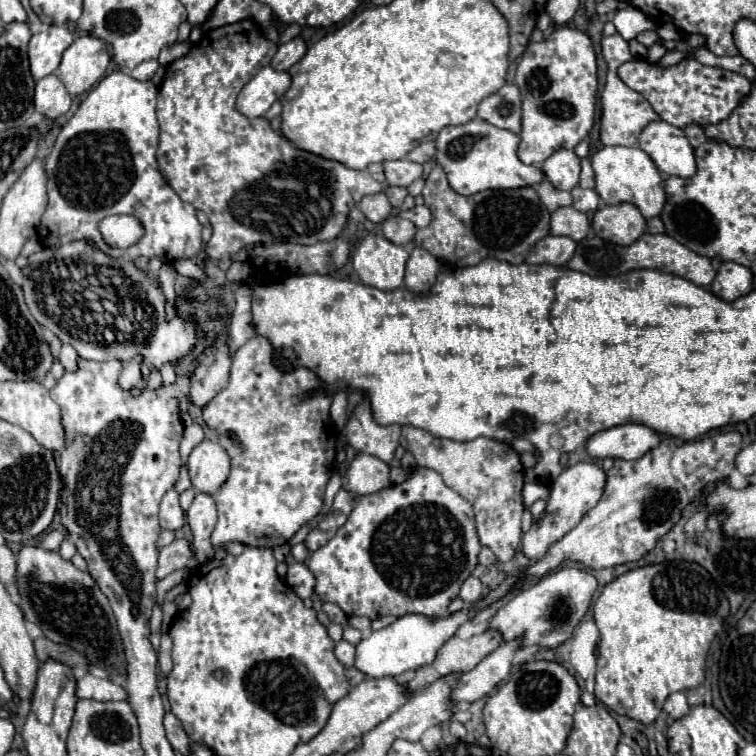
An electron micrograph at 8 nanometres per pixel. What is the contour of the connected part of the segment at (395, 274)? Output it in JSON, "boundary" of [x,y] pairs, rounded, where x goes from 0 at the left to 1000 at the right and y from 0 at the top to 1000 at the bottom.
{"boundary":[[[485,310],[467,331],[467,357],[478,373],[501,384],[522,384],[533,378],[536,347],[541,333],[515,320],[507,310]]]}

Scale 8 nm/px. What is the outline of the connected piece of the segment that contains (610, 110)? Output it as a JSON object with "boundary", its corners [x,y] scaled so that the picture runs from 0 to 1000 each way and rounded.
{"boundary":[[[803,95],[803,111],[798,116],[795,124],[795,143],[798,143],[798,153],[795,153],[795,188],[800,193],[816,190],[816,193],[840,193],[845,185],[848,172],[872,156],[872,151],[864,146],[864,140],[840,119],[835,119],[819,101],[806,101]]]}

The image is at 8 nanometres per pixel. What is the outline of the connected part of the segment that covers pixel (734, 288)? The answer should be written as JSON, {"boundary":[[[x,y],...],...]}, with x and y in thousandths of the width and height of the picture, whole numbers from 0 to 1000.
{"boundary":[[[956,347],[940,384],[946,392],[970,399],[972,394],[980,394],[983,389],[991,389],[996,384],[996,362],[988,352],[975,347]]]}

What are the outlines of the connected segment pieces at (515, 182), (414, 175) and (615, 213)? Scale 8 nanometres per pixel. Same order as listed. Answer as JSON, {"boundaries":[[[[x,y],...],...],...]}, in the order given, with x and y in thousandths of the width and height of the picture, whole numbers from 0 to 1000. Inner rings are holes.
{"boundaries":[[[[628,156],[610,167],[591,167],[578,177],[578,214],[589,222],[594,246],[612,259],[623,259],[639,251],[668,251],[713,243],[721,230],[710,220],[692,217],[684,209],[689,183],[673,172],[657,169],[636,156]]],[[[520,212],[520,214],[509,214],[507,220],[509,220],[512,243],[517,246],[538,249],[544,241],[560,233],[560,220],[544,212]]],[[[813,270],[792,275],[784,286],[784,304],[792,315],[832,325],[856,307],[856,291],[835,270]]]]}

